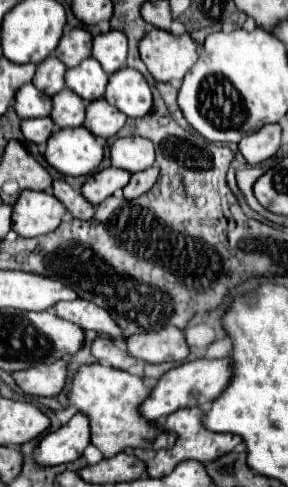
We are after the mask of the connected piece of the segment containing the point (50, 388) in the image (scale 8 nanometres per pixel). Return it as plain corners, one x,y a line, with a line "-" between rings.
54,360
54,362
40,362
32,368
12,372
16,384
22,388
22,392
30,396
56,396
64,382
66,382
66,362

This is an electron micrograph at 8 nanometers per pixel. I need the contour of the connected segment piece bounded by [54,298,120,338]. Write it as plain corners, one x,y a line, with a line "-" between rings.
76,298
72,302
58,302
54,306
54,312
58,318
74,322
82,330
94,330
110,338
120,338
120,328
110,318
110,314
106,310
100,310
98,306
92,306
92,302
88,300

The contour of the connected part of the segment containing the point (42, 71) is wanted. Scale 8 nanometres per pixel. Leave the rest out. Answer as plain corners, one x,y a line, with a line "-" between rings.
52,56
52,58
48,58
48,62
42,62
38,66
32,84
38,90
42,90
44,94
54,96
54,94
58,94
66,86
64,74
66,74
66,66
56,56

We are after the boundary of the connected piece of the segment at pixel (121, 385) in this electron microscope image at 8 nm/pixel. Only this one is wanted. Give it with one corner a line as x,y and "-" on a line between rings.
94,362
94,364
84,364
74,372
68,400
78,412
88,416
92,444
104,456
112,456
126,448
162,450
162,448
172,446
172,442
176,440
174,434
156,430
138,414
138,406
144,402
148,394
150,394
150,388
144,386
144,380
140,376
132,376
124,370
116,370
112,366

